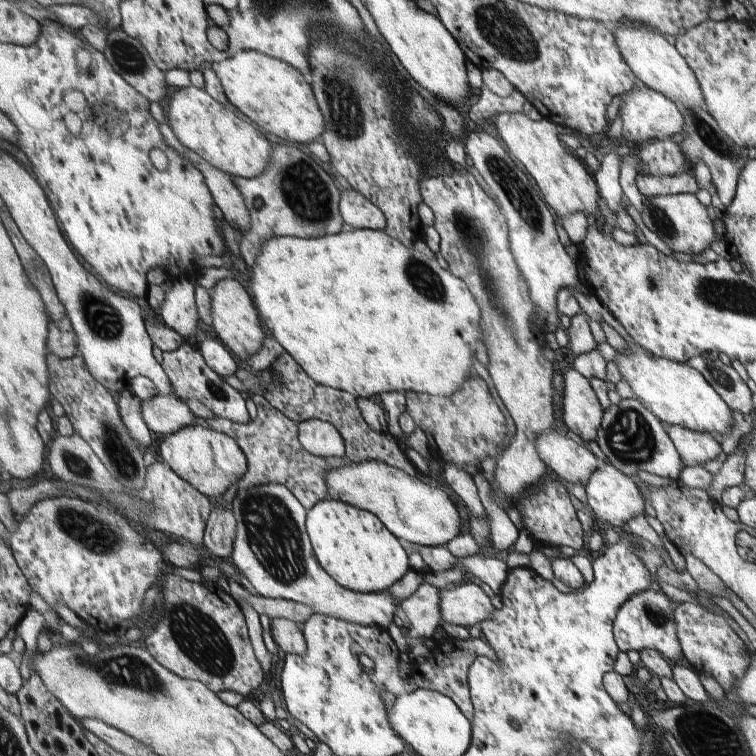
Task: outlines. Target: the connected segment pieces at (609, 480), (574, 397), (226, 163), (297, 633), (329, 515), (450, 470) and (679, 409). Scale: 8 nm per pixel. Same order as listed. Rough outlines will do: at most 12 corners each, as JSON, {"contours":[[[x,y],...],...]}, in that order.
{"contours":[[[605,463],[585,486],[594,518],[615,530],[645,514],[635,479]],[[576,369],[564,375],[564,424],[596,441],[605,410]],[[205,89],[170,97],[166,122],[206,162],[245,179],[273,159],[252,122]],[[277,618],[271,640],[285,654],[306,654],[304,629]],[[326,498],[308,512],[338,584],[388,591],[408,554],[374,513]],[[450,463],[442,464],[449,487],[469,508],[469,515],[483,517],[473,476]],[[627,342],[615,362],[662,423],[732,430],[733,410],[695,368]]]}

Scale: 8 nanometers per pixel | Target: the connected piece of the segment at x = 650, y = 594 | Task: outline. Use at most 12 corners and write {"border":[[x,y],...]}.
{"border":[[650,587],[619,609],[622,652],[654,649],[680,664],[675,603]]}

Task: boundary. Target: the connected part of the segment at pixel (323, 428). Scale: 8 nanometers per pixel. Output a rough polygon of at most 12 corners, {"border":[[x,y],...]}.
{"border":[[320,419],[297,423],[317,457],[345,459],[338,429]]}

